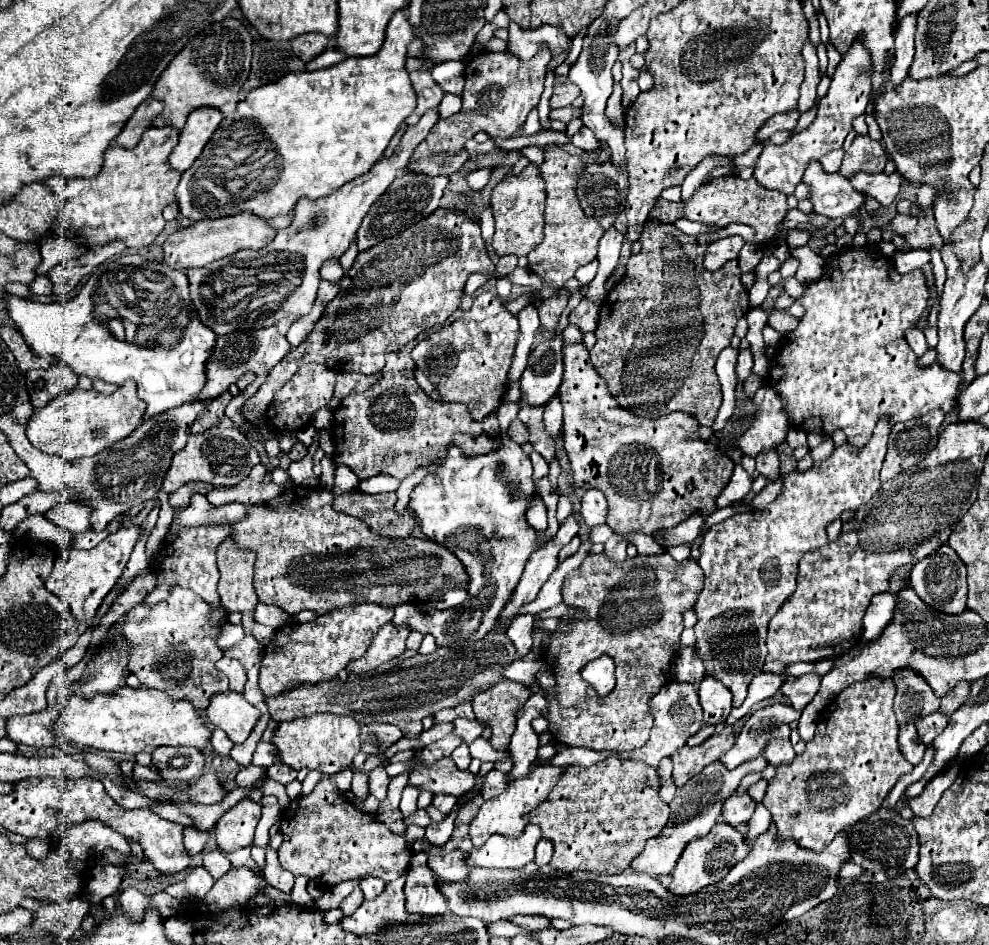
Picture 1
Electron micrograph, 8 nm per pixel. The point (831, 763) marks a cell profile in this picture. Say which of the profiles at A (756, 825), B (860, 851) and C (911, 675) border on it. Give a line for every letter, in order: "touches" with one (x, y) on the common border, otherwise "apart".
A: touches (767, 809)
B: touches (881, 800)
C: touches (892, 703)

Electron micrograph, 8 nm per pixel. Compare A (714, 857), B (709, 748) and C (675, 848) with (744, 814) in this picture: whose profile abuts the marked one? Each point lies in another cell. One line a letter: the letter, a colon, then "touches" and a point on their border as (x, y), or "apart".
A: touches (728, 823)
B: apart
C: touches (723, 803)

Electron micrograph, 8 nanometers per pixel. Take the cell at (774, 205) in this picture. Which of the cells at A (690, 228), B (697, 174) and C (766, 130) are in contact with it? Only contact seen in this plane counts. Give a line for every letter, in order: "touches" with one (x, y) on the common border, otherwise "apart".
A: touches (702, 222)
B: touches (695, 190)
C: apart

